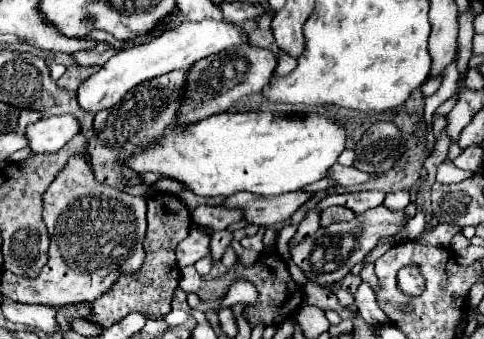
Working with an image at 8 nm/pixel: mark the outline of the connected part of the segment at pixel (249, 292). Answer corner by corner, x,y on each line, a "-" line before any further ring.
237,279
231,287
229,287
229,293
227,293
227,299
223,301
223,305
219,307
219,309
223,309
223,307
233,307
235,303
257,303
257,299
259,299
259,293
257,293
257,287
253,285
253,283
249,283
247,279

